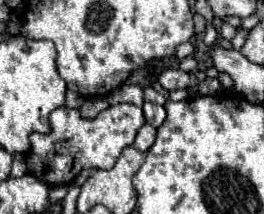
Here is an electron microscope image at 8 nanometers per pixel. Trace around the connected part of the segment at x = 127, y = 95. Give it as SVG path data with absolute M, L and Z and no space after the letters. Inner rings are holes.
M119 86L109 94L109 104L119 104L119 102L131 102L135 106L143 106L143 90L139 86Z

